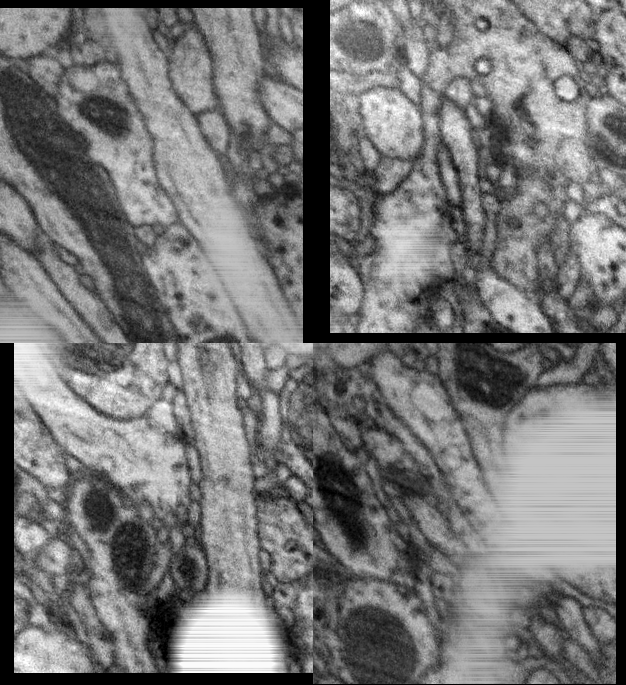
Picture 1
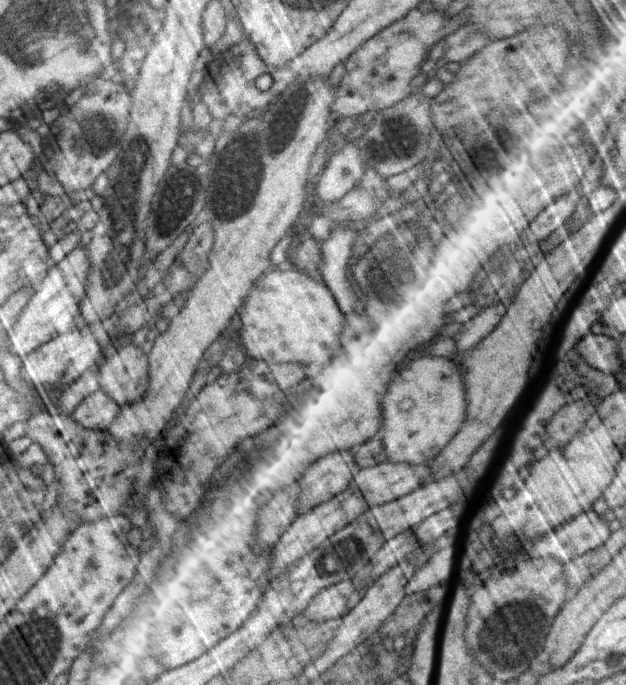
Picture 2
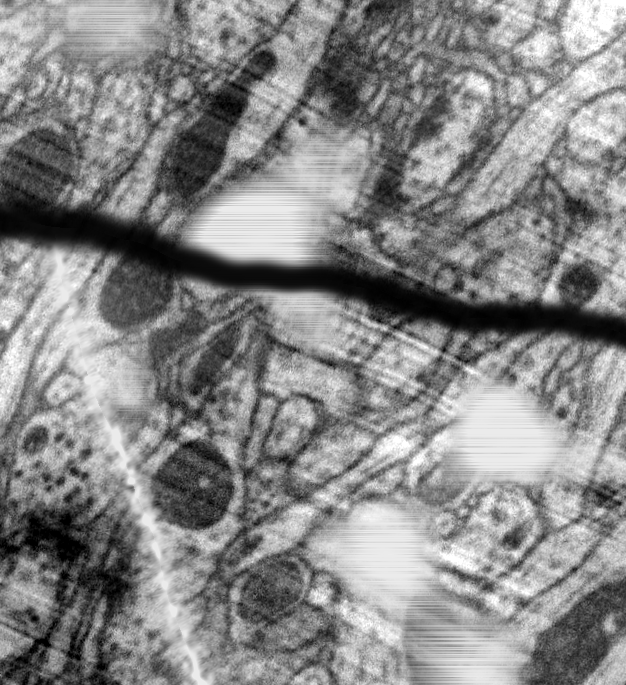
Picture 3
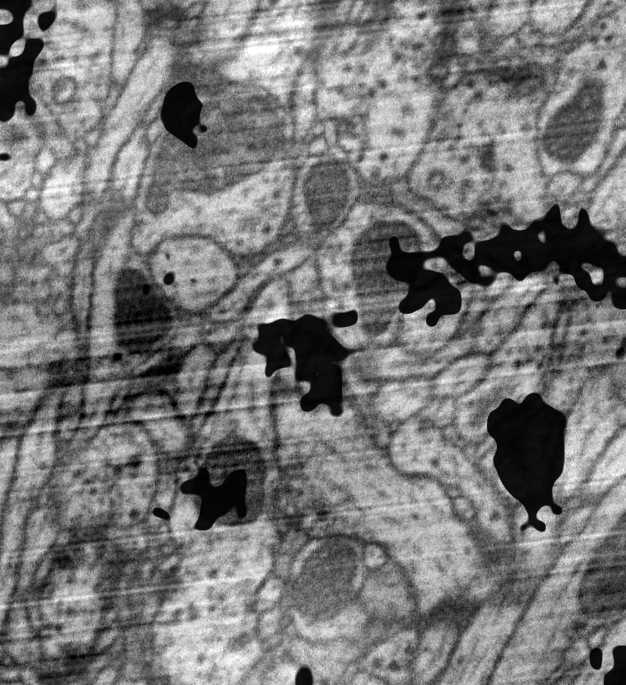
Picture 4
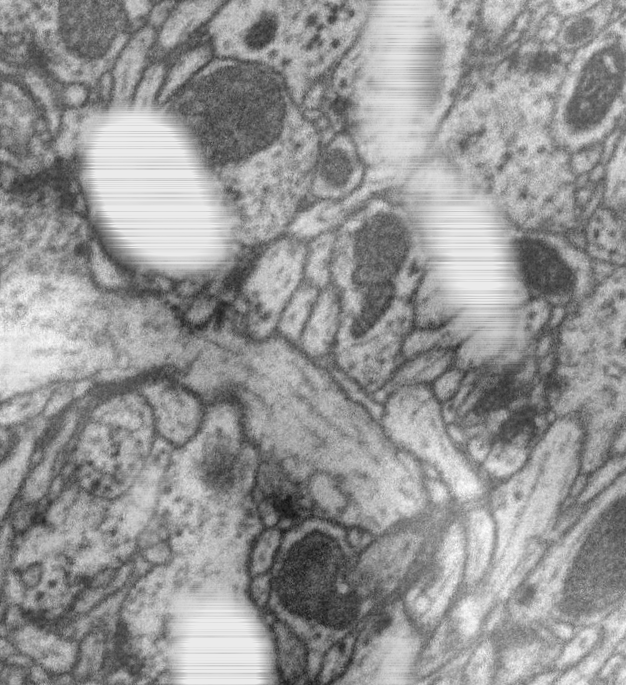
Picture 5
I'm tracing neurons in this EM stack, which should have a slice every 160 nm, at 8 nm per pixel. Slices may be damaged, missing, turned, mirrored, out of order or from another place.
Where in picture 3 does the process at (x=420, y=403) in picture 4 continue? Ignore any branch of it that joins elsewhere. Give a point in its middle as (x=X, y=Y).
(x=334, y=451)

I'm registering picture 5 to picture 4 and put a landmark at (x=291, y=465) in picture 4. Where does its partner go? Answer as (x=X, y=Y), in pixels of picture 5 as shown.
(x=281, y=444)

